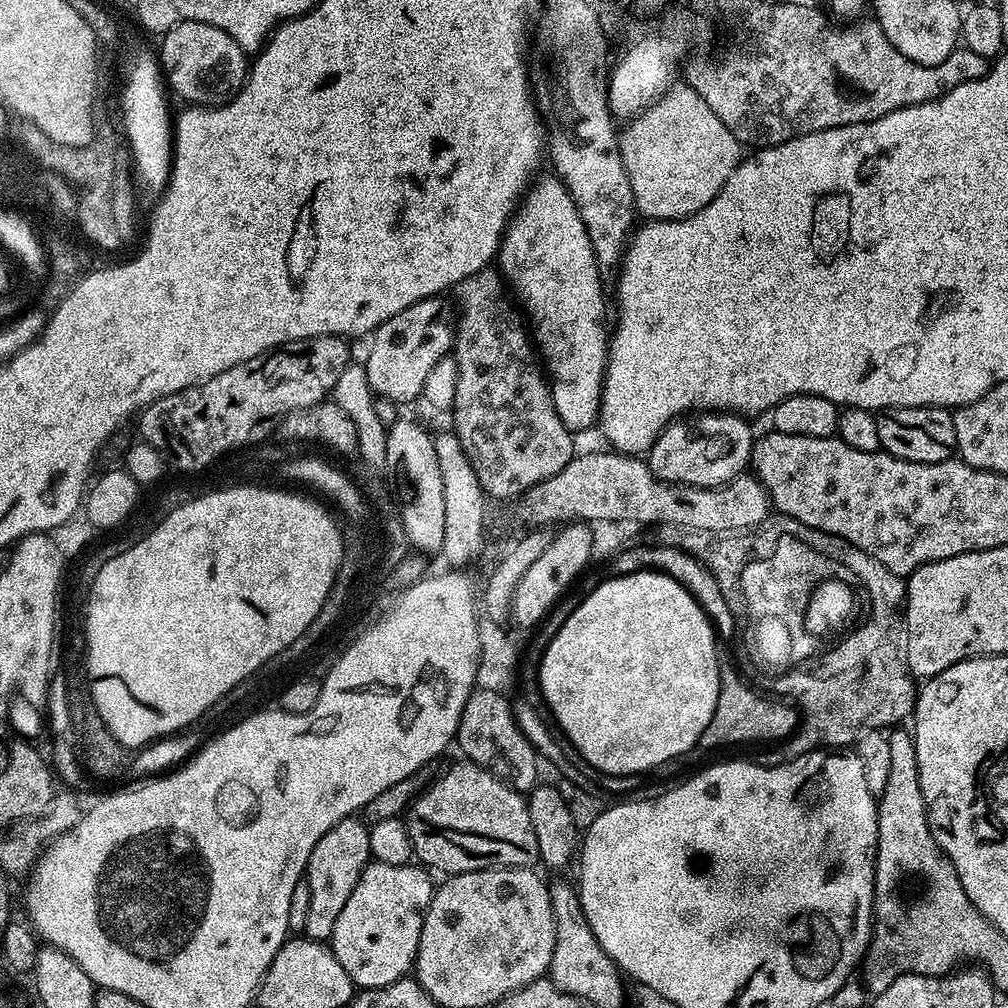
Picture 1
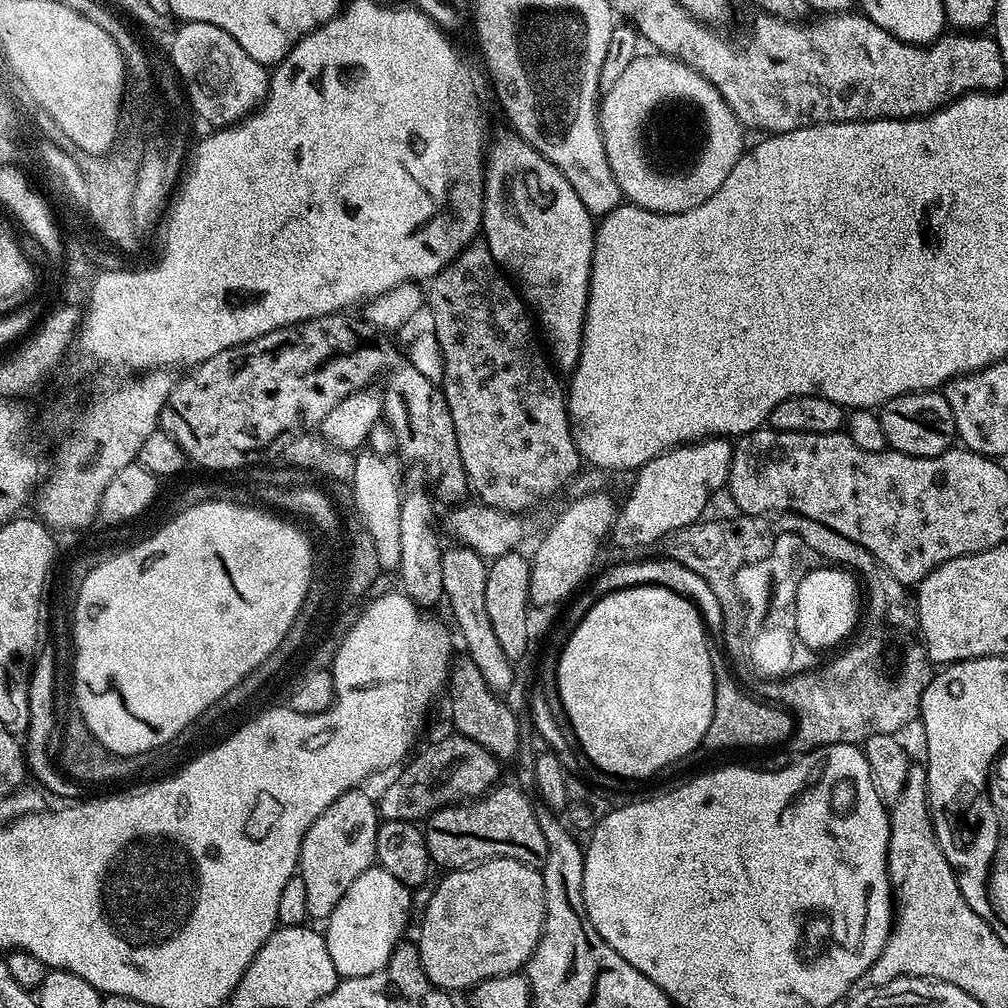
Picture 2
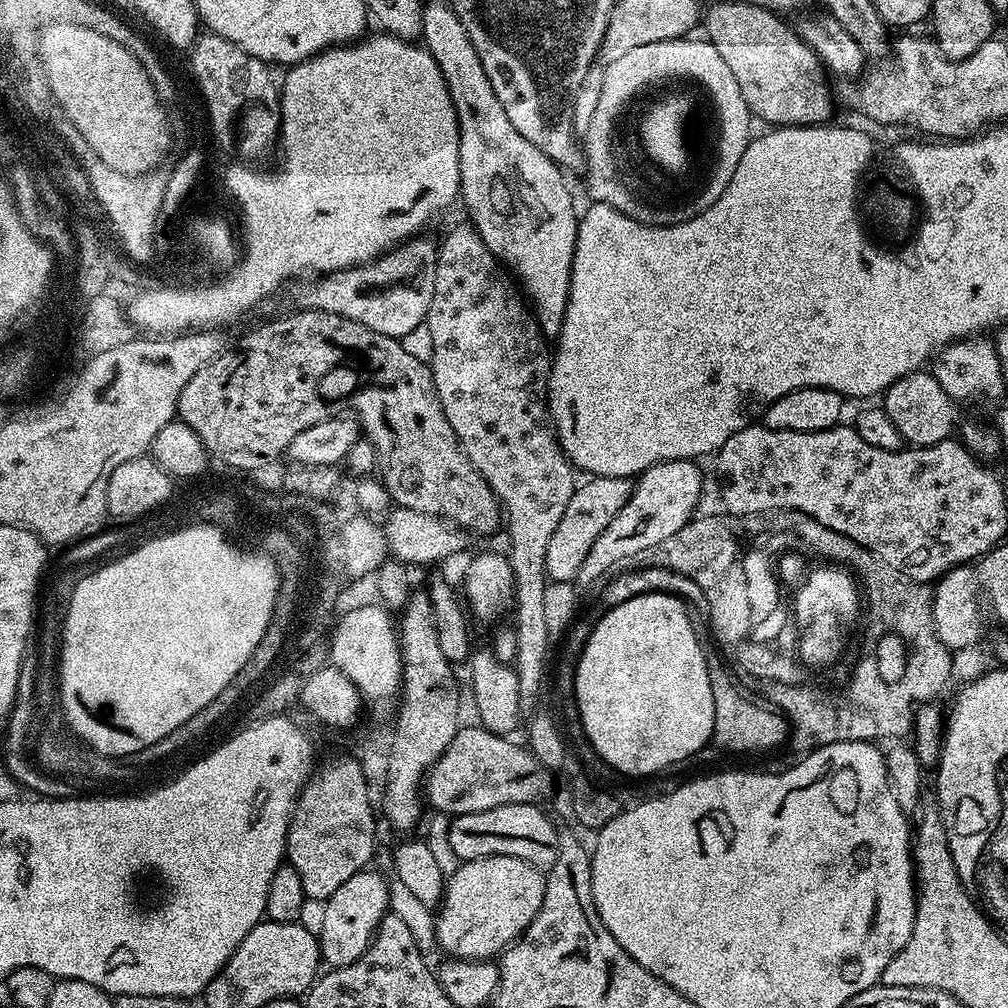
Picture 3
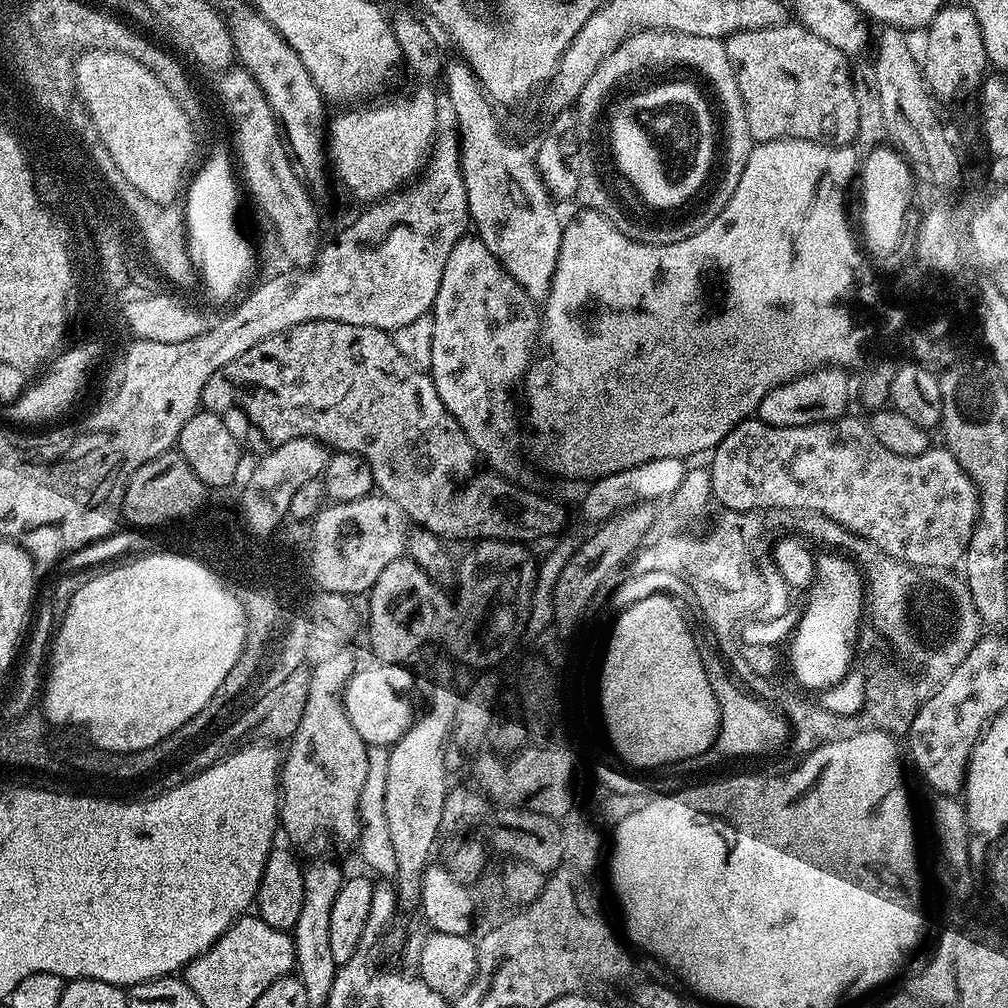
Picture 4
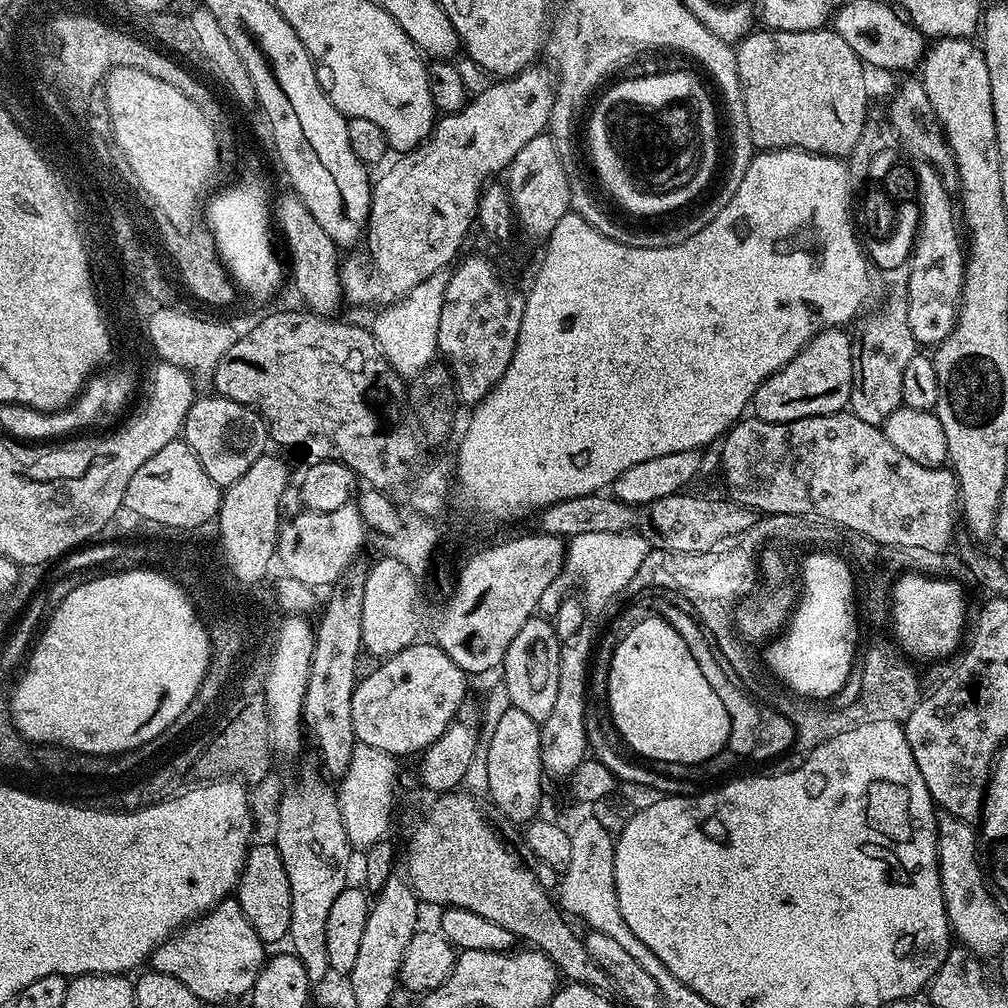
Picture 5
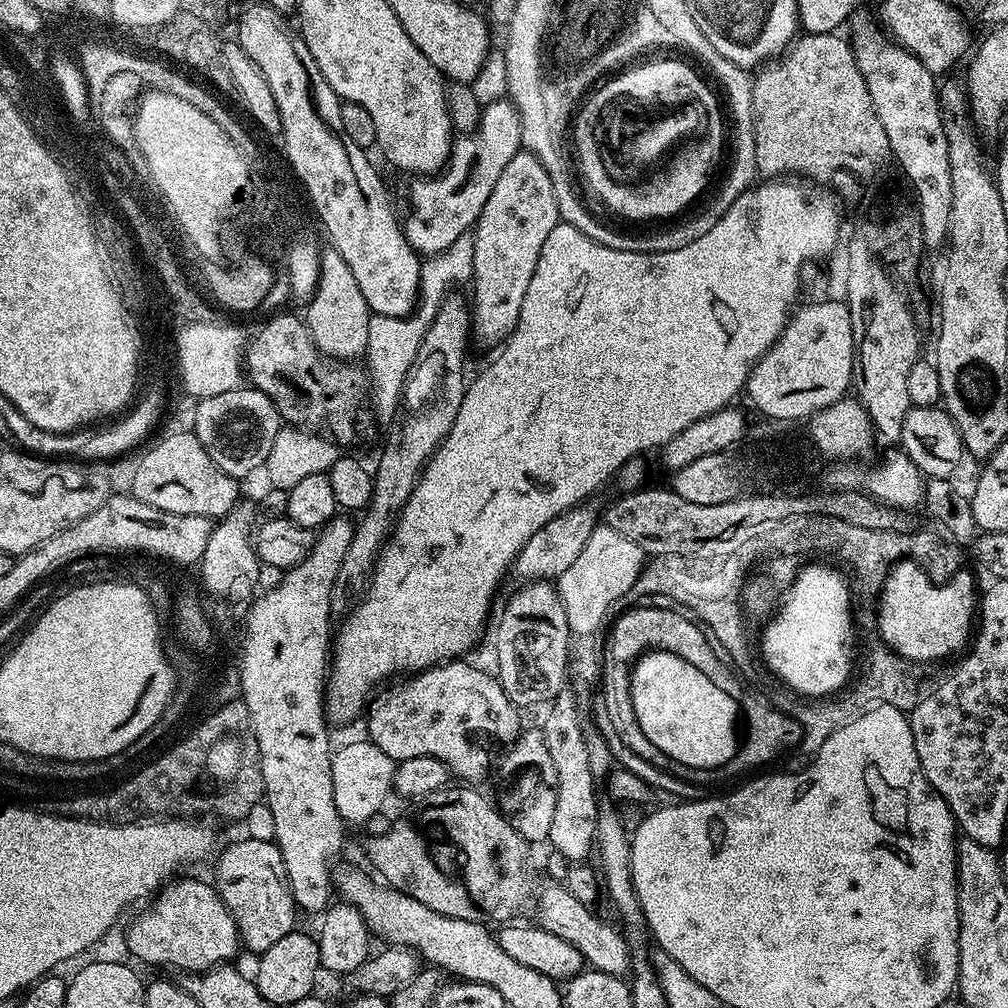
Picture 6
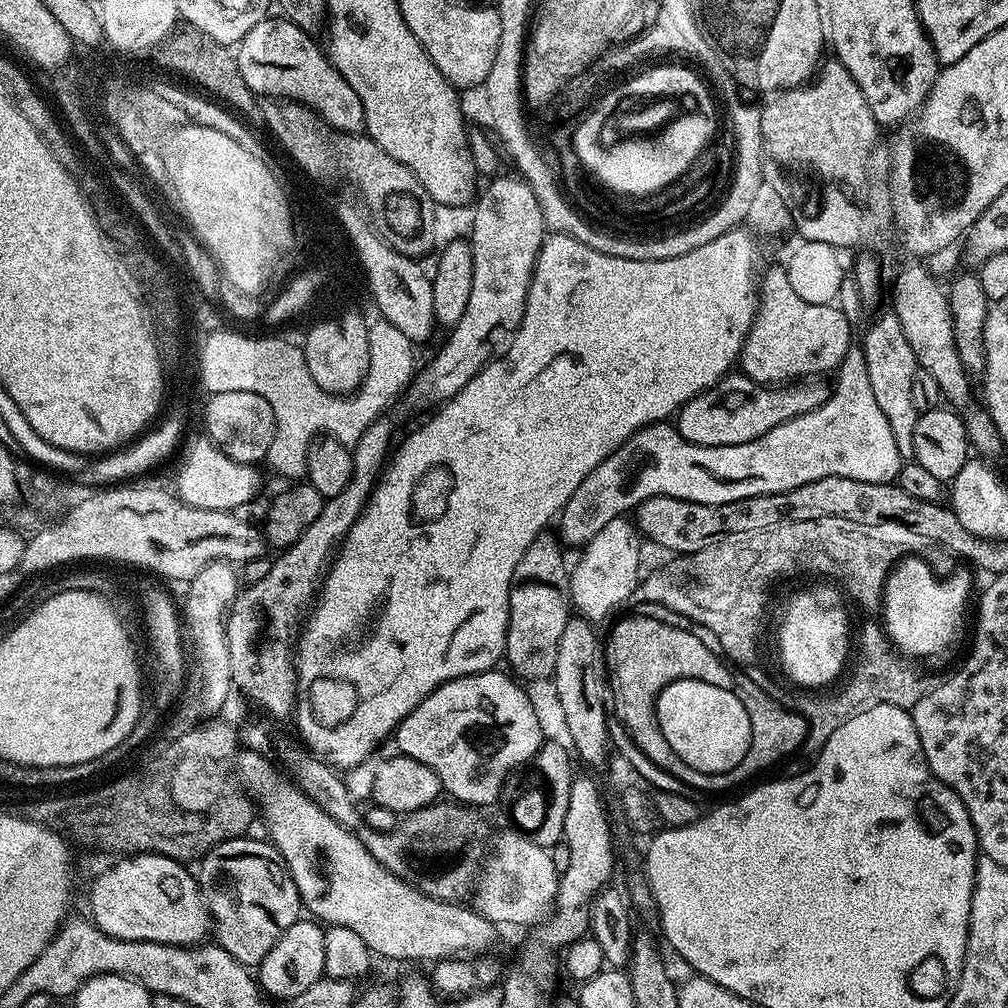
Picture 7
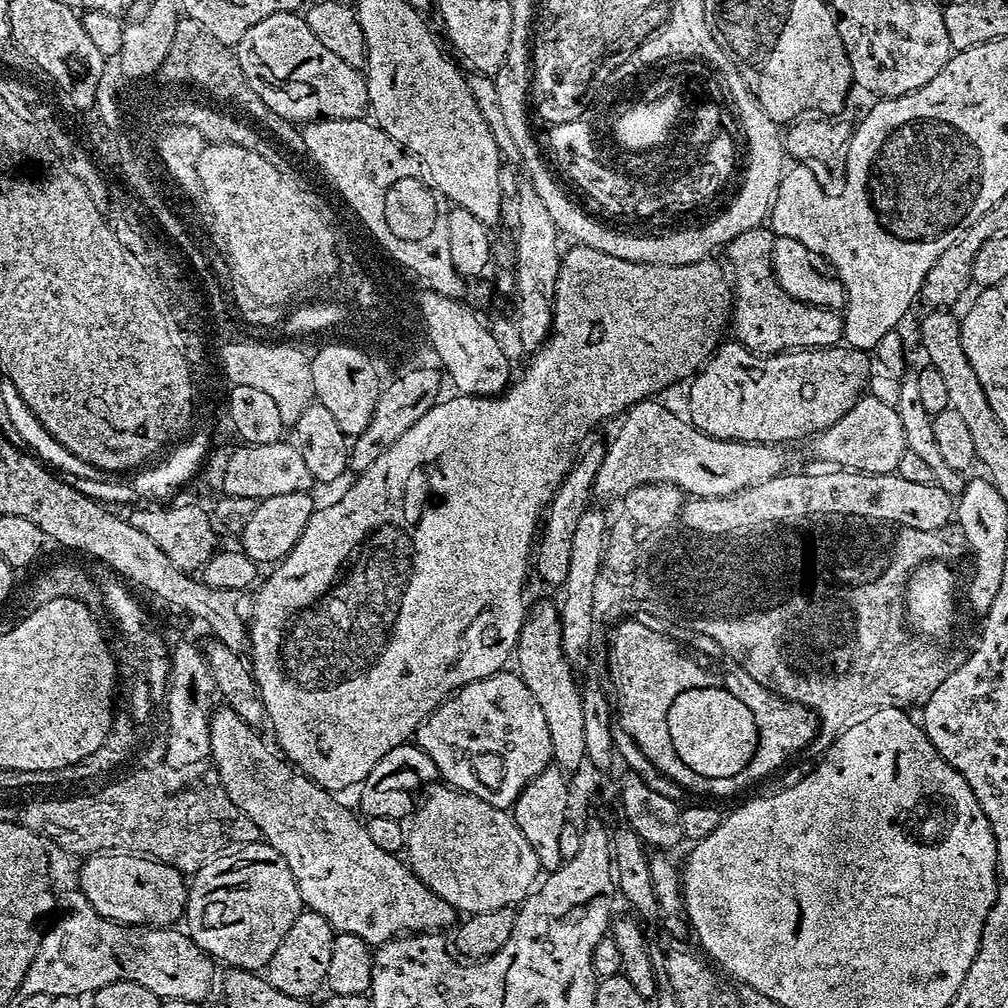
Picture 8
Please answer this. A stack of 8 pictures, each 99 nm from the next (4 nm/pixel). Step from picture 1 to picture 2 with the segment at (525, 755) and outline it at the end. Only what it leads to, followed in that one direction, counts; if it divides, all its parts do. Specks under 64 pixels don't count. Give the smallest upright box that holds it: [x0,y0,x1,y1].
[448,654,522,762]

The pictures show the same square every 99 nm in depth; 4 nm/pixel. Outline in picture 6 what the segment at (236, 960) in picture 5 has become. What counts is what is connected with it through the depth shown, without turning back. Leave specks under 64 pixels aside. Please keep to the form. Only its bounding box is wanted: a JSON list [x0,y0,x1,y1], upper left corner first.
[128,878,242,974]

